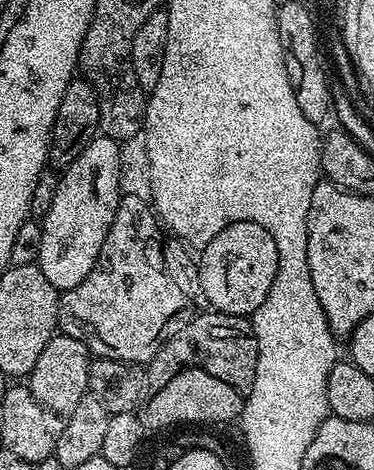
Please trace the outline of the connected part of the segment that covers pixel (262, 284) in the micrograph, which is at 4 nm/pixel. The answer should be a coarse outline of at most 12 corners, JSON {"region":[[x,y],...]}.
{"region":[[254,221],[199,252],[210,308],[251,317],[278,273],[278,245]]}

